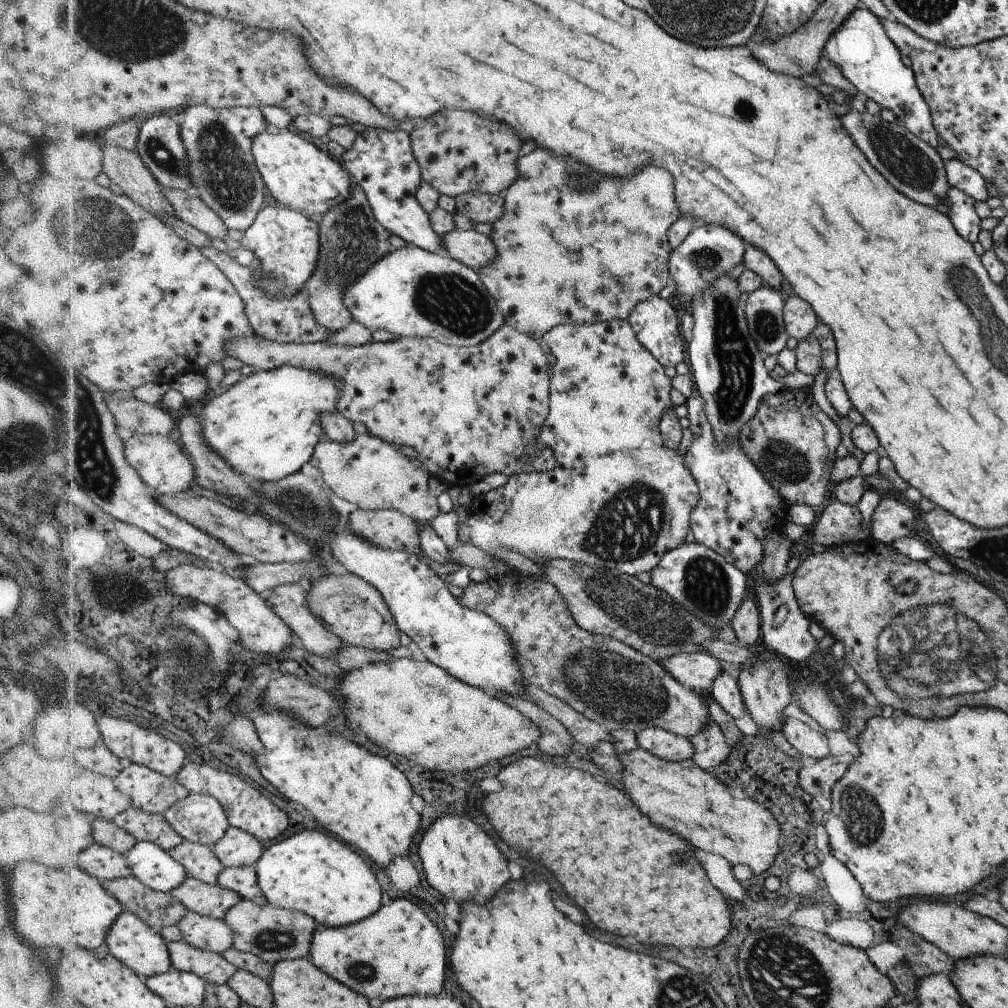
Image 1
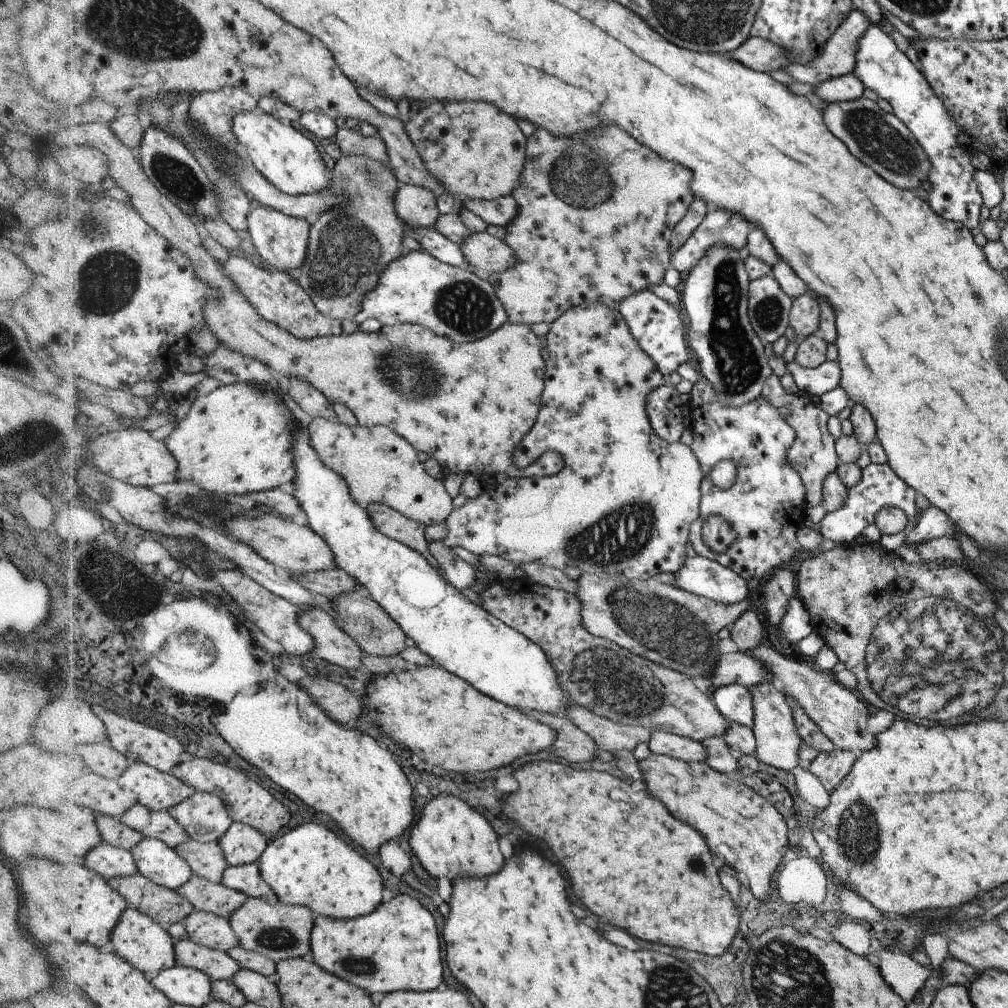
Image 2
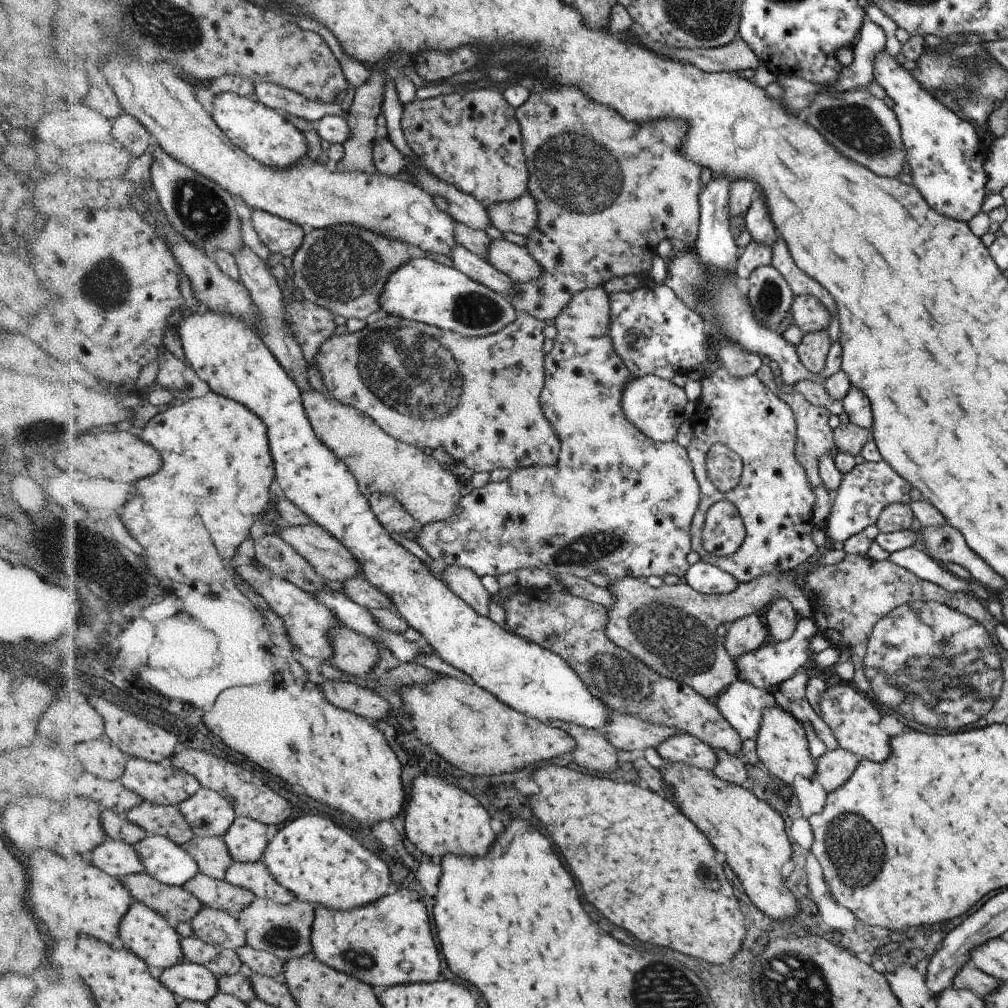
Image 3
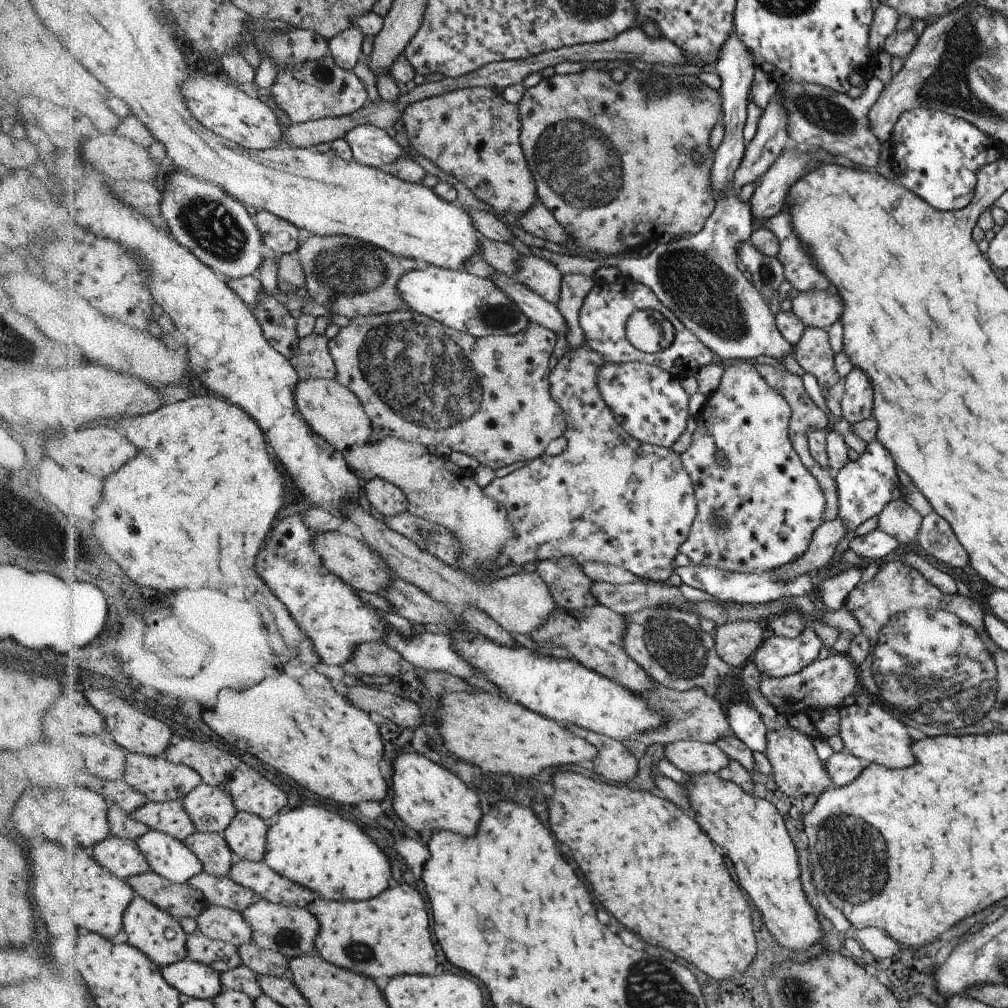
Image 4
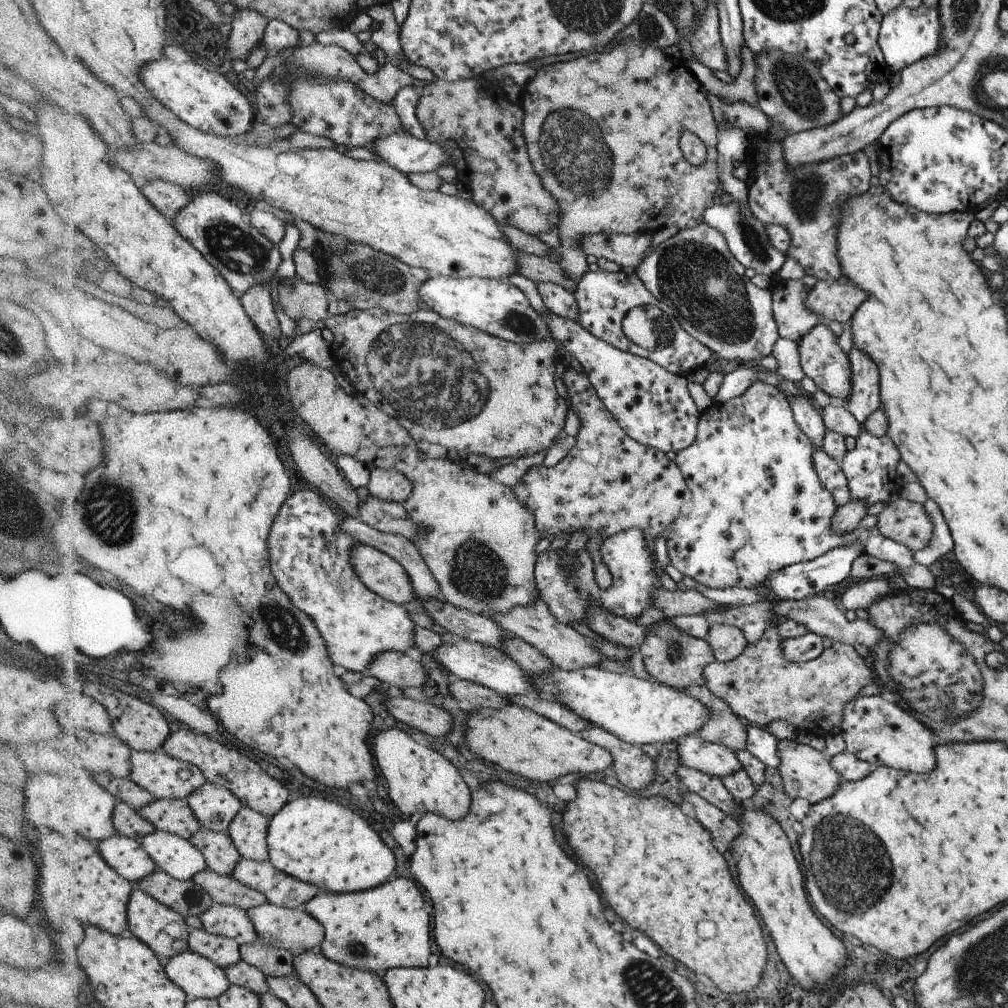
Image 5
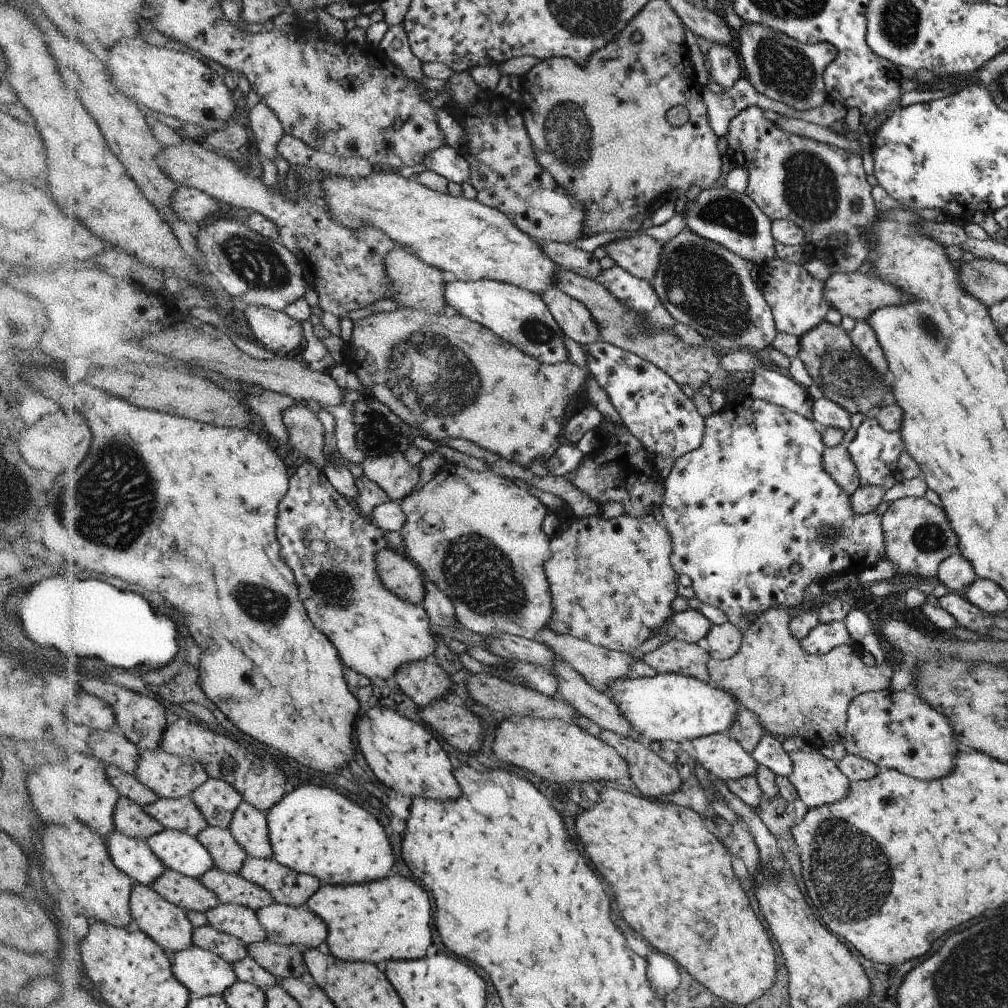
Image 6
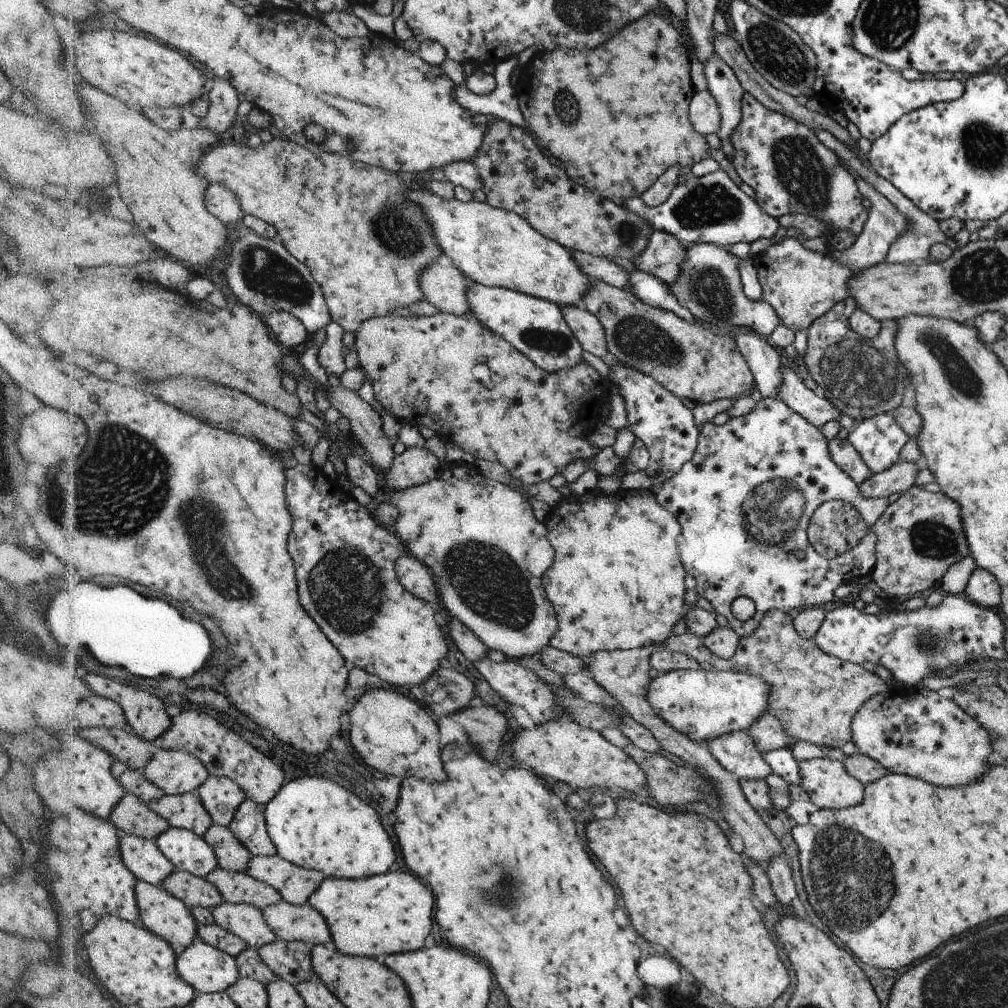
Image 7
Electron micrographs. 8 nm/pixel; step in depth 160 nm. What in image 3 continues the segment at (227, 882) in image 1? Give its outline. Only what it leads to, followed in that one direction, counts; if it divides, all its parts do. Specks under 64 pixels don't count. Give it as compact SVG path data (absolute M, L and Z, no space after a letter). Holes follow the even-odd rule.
M264 860L255 863L235 861L227 874L227 881L277 903L287 905L298 899L294 892L278 882Z

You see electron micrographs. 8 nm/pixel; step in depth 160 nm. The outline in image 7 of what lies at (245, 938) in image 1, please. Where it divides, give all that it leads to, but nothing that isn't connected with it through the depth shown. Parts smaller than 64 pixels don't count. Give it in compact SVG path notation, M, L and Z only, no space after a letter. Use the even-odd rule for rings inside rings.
M280 902L266 909L265 914L266 920L281 940L303 941L312 947L333 940L329 924L310 902L304 905Z

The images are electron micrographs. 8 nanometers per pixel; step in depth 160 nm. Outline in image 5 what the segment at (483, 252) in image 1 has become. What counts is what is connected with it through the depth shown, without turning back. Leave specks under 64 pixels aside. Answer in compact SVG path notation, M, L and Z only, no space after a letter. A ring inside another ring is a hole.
M551 282L536 283L540 298L546 308L562 318L577 320L580 307L577 305L576 295L567 291L562 285Z

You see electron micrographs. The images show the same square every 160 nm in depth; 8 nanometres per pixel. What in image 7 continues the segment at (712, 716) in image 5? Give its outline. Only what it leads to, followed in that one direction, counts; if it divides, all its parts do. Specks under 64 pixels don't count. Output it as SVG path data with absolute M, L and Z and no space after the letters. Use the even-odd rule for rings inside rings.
M769 710L762 714L757 722L754 722L754 726L748 728L748 733L753 736L758 750L763 754L770 752L770 750L788 749L794 743L794 740L784 732L782 722Z

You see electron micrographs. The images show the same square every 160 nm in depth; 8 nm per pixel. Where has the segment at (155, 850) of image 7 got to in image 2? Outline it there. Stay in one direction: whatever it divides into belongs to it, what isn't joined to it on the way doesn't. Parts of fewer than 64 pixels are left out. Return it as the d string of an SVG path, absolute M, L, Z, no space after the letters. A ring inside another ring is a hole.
M106 841L88 853L84 863L90 870L100 873L109 880L116 877L129 877L141 872L133 851Z

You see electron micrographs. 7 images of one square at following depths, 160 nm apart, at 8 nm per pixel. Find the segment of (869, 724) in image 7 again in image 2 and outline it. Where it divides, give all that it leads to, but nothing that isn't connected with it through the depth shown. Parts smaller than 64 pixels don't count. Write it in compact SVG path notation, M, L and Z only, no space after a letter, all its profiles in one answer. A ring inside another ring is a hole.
M758 645L746 654L753 659L758 659L770 672L770 677L784 691L790 695L800 708L820 727L820 730L835 744L838 749L849 751L869 751L877 746L874 736L866 730L868 720L868 708L864 701L858 700L858 694L854 690L847 689L838 683L832 672L814 670L808 663L787 659L770 646Z

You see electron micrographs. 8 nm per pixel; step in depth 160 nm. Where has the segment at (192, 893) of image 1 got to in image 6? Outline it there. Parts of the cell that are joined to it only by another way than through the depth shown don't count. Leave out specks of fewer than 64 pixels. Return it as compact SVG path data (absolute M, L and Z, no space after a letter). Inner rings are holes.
M215 866L201 881L219 896L222 903L233 902L259 911L277 902L266 887L250 882L241 872L229 873Z

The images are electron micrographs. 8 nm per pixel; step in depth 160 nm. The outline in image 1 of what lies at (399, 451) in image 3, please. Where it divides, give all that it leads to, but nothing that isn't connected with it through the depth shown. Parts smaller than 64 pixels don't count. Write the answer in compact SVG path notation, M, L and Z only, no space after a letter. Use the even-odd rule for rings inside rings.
M366 432L349 443L325 438L317 445L311 464L322 472L328 488L359 509L394 509L409 515L419 525L430 524L439 515L437 498L430 493L430 474L414 466L398 447Z

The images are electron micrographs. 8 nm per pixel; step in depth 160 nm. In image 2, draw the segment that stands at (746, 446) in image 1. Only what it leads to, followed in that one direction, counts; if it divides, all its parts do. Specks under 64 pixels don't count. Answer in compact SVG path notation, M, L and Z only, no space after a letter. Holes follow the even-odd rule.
M777 375L770 376L761 394L769 403L773 404L780 411L780 414L787 419L788 424L796 431L796 440L790 446L785 458L791 467L801 475L801 481L805 487L805 502L807 506L815 507L822 502L822 488L826 486L829 474L834 473L838 464L837 450L834 450L834 440L826 428L829 414L824 408L818 406L816 400L804 393L796 391L789 393L784 391Z

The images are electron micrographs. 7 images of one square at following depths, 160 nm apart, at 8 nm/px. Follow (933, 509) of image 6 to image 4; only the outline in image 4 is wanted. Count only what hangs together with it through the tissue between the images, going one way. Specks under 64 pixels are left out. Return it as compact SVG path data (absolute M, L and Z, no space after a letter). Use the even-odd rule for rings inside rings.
M902 497L892 500L884 506L884 510L878 516L878 529L892 538L898 540L898 544L912 544L921 530L922 518L920 514L908 506Z

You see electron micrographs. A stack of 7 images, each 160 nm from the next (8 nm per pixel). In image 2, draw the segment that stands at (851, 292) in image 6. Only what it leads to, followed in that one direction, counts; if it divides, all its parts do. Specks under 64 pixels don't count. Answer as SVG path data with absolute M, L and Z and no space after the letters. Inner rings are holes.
M803 294L794 299L790 326L795 330L798 339L818 333L820 322L821 312L816 298L812 298L810 294Z

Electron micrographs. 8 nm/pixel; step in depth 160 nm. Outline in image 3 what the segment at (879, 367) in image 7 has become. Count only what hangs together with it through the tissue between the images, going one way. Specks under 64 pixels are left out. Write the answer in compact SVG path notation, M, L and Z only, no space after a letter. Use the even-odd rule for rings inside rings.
M822 329L813 333L805 333L803 341L798 346L798 354L802 364L811 373L819 373L825 368L830 348L832 346L828 337L828 331Z

